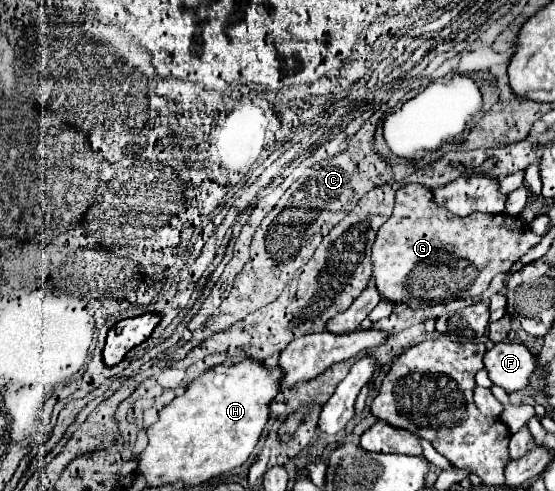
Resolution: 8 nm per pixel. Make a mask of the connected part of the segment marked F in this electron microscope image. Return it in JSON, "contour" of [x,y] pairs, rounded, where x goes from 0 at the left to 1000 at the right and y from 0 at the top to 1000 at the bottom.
{"contour":[[[897,699],[872,723],[872,747],[879,752],[886,780],[901,784],[912,800],[919,800],[919,796],[937,796],[951,784],[951,768],[959,764],[966,739],[962,739],[962,723],[955,719],[955,711],[948,703],[941,703],[941,699]]]}

